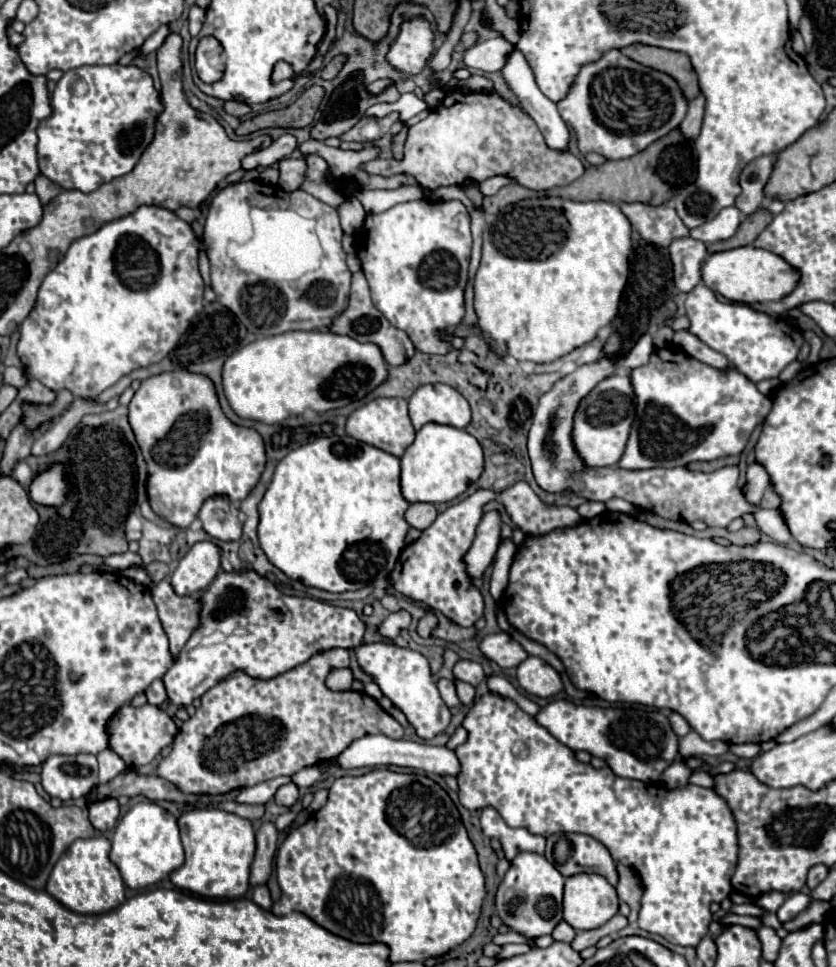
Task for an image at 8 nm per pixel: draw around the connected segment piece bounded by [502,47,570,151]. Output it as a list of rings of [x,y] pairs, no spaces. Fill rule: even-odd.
[[[512,47],[508,53],[506,53],[506,65],[502,67],[502,75],[504,75],[504,81],[506,85],[512,89],[512,93],[516,95],[516,99],[520,101],[522,109],[536,121],[538,129],[542,131],[548,147],[552,149],[562,149],[566,151],[568,147],[568,141],[570,141],[570,129],[568,125],[562,121],[562,117],[558,115],[558,109],[556,109],[556,103],[546,99],[546,95],[542,95],[540,87],[536,85],[536,79],[534,79],[534,73],[532,73],[532,67],[526,63],[526,57],[522,55],[522,51],[518,47]]]

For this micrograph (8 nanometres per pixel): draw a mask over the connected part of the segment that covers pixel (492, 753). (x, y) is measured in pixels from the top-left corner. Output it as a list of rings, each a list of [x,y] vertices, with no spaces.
[[[492,691],[484,693],[480,699],[474,701],[474,705],[470,707],[468,715],[462,721],[462,727],[468,731],[468,741],[458,745],[454,749],[454,753],[458,755],[460,767],[462,771],[458,773],[458,797],[460,803],[470,809],[470,811],[480,811],[484,807],[494,807],[500,817],[510,825],[510,827],[524,827],[534,835],[542,835],[542,837],[550,837],[554,833],[566,831],[566,833],[582,833],[582,835],[590,835],[596,841],[600,841],[604,847],[608,847],[610,855],[614,861],[624,863],[628,867],[632,867],[636,873],[640,873],[642,885],[644,885],[644,895],[642,895],[642,909],[640,909],[640,917],[638,917],[638,925],[640,929],[648,931],[648,933],[656,933],[662,935],[666,941],[674,943],[674,945],[690,945],[696,947],[708,933],[708,923],[712,921],[712,913],[710,913],[710,903],[712,901],[722,901],[730,895],[732,885],[730,885],[730,877],[734,875],[736,869],[736,859],[738,859],[738,841],[736,841],[736,823],[732,817],[732,811],[728,809],[728,803],[714,793],[712,789],[704,789],[698,785],[686,785],[678,791],[666,791],[666,787],[662,785],[648,785],[636,779],[622,779],[618,775],[614,775],[614,771],[610,771],[610,767],[602,767],[602,769],[594,769],[590,763],[582,763],[576,759],[576,753],[570,751],[566,745],[558,743],[558,739],[554,739],[542,725],[534,723],[534,717],[530,717],[528,713],[524,713],[512,699],[496,695]]]

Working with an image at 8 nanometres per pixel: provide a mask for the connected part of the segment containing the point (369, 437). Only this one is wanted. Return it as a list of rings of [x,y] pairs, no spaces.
[[[374,399],[364,407],[350,413],[346,423],[346,433],[362,443],[378,447],[394,457],[402,457],[404,451],[414,443],[416,431],[408,417],[408,401],[406,399]]]

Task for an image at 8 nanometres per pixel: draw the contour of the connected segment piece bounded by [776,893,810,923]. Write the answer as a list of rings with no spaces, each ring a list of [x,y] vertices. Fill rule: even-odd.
[[[794,893],[794,895],[788,895],[784,905],[776,911],[780,923],[786,923],[786,921],[792,921],[800,911],[804,911],[810,903],[810,897],[804,895],[804,893]]]

